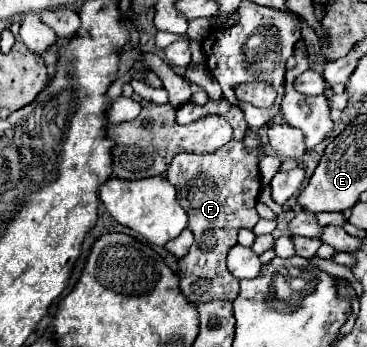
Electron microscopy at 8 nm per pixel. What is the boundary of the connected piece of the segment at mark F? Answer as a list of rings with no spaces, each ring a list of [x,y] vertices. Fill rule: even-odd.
[[[208,100],[206,106],[198,106],[194,102],[186,102],[176,110],[178,124],[190,124],[206,114],[218,114],[230,122],[234,128],[234,136],[220,150],[210,154],[192,154],[178,152],[166,172],[168,182],[178,192],[178,202],[188,214],[188,230],[194,234],[194,244],[190,252],[178,262],[180,290],[182,294],[194,302],[210,302],[210,300],[234,300],[240,290],[240,282],[226,268],[226,254],[236,244],[236,236],[240,228],[254,228],[260,220],[256,212],[256,200],[262,188],[260,182],[260,156],[250,154],[244,146],[244,136],[250,130],[244,112],[228,100]]]

